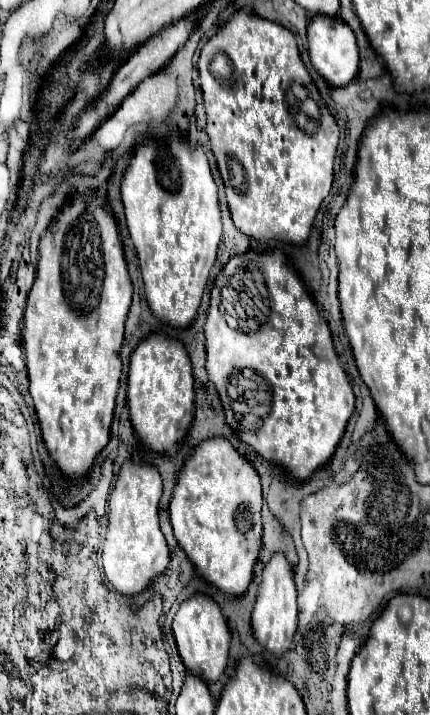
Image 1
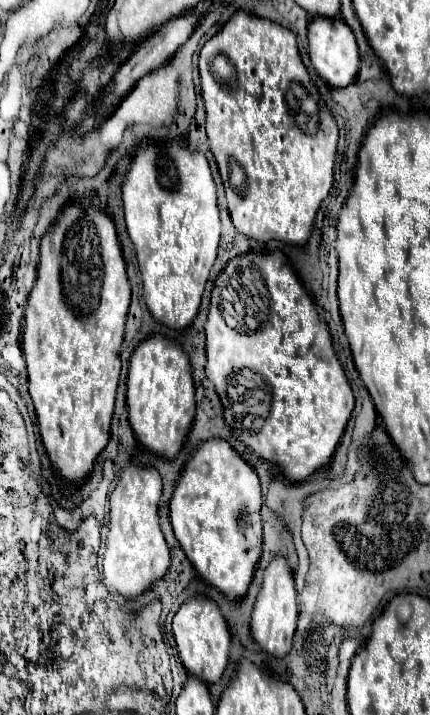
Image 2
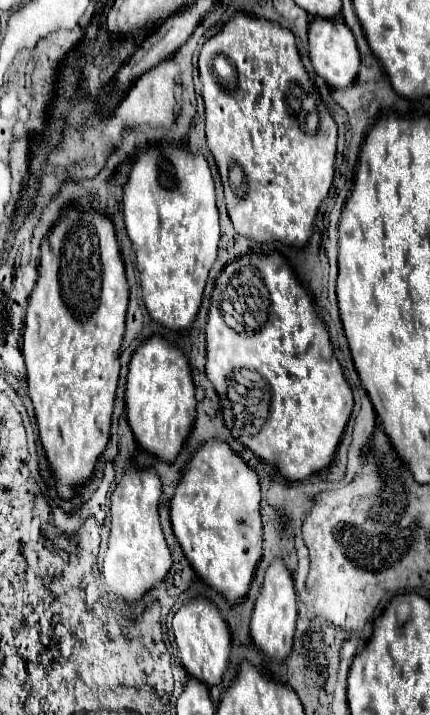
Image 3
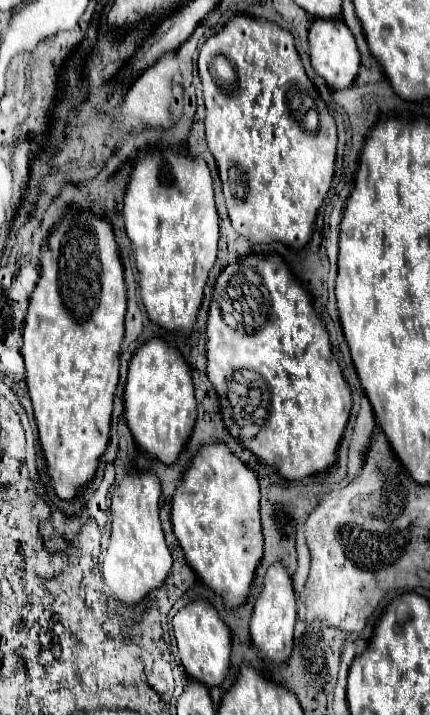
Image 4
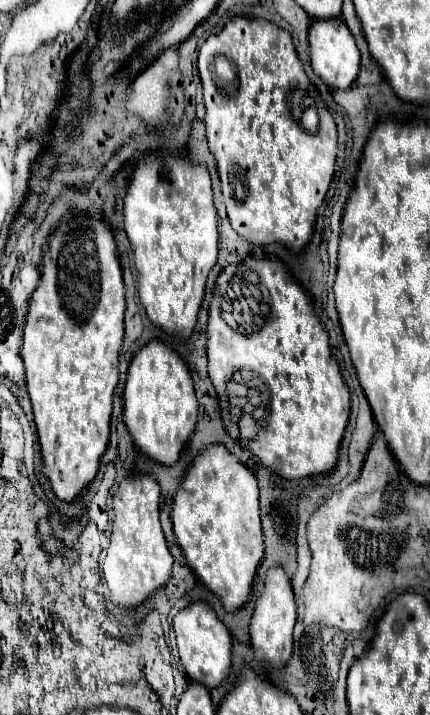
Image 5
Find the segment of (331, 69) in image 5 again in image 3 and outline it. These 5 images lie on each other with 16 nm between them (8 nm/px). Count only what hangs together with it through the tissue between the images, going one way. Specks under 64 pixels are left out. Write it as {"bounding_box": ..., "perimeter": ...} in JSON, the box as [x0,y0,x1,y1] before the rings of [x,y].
{"bounding_box":[308,18,360,88],"perimeter":[[[314,18],[308,30],[310,40],[310,60],[314,66],[314,72],[326,80],[330,88],[346,88],[354,84],[358,68],[360,68],[360,52],[356,48],[356,40],[350,32],[350,28],[344,24],[344,20],[338,18]]]}

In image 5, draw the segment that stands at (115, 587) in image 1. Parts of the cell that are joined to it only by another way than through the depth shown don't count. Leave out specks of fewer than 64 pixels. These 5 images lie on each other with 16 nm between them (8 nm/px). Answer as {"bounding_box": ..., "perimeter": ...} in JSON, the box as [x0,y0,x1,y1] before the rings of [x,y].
{"bounding_box":[102,476,174,608],"perimeter":[[[130,476],[122,480],[114,494],[112,542],[102,572],[106,580],[106,598],[118,608],[138,608],[152,592],[164,588],[172,576],[174,560],[160,526],[158,502],[160,486],[150,476]]]}

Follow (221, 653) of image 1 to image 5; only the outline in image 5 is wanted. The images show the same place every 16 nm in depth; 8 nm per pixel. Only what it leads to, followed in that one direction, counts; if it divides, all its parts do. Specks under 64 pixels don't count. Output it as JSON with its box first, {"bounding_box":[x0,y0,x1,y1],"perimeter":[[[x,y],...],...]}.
{"bounding_box":[174,602,232,688],"perimeter":[[[194,602],[176,614],[174,632],[178,642],[178,654],[188,678],[192,682],[204,684],[206,688],[218,688],[226,680],[232,666],[232,638],[226,626],[216,618],[216,612],[204,602]]]}

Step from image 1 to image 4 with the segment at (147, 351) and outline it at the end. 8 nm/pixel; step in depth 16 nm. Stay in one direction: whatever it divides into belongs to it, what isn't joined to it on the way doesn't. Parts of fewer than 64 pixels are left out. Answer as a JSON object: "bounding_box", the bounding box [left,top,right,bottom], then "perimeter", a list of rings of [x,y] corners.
{"bounding_box":[124,338,196,464],"perimeter":[[[152,338],[132,358],[124,390],[124,420],[134,442],[152,458],[174,464],[196,424],[196,398],[190,368],[182,354]]]}

